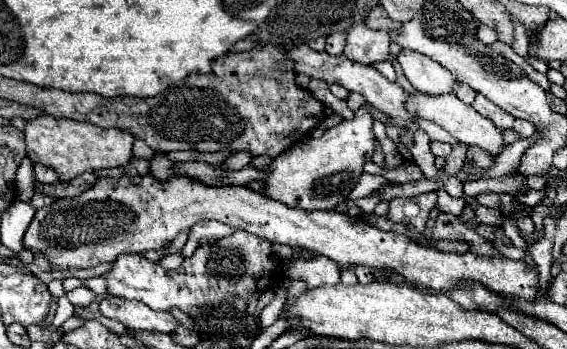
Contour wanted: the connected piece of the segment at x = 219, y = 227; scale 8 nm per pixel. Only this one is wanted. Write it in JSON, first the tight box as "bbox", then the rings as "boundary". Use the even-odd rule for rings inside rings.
{"bbox":[182,220,234,258],"boundary":[[[210,220],[210,222],[198,222],[192,230],[190,230],[190,236],[188,236],[188,242],[182,250],[182,256],[184,258],[190,258],[194,254],[194,250],[198,248],[200,244],[200,238],[204,236],[216,236],[216,238],[224,238],[224,236],[230,236],[234,232],[232,226],[226,226],[226,224],[220,224],[216,220]]]}

